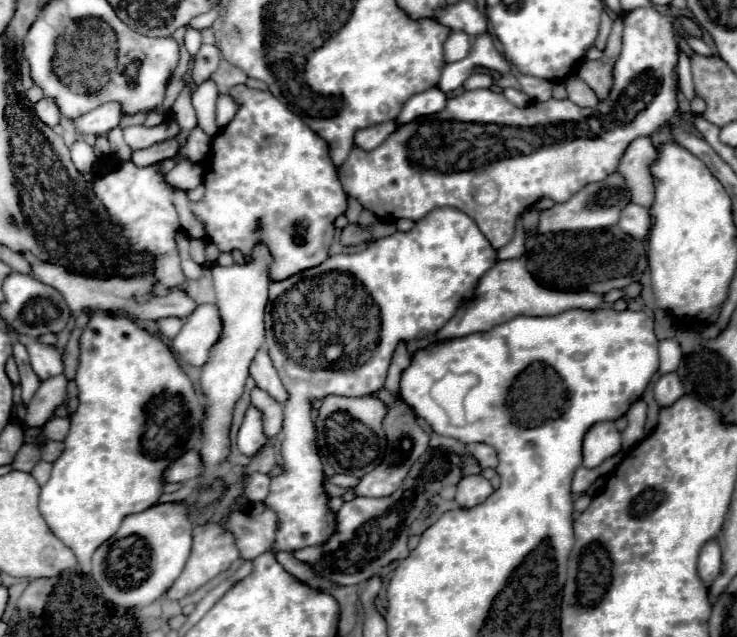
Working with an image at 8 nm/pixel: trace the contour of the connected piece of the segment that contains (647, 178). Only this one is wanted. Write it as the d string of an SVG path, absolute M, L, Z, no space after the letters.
M637 137L625 149L617 173L625 179L631 193L631 201L643 207L651 207L653 199L653 179L649 173L649 163L655 161L657 149L649 137Z

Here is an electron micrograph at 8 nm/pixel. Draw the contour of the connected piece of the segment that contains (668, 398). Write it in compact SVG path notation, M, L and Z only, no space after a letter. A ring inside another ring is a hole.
M673 371L673 373L665 373L659 377L653 393L655 393L655 401L661 407L665 407L665 405L671 405L675 399L679 399L685 393L685 389L683 389L679 375Z

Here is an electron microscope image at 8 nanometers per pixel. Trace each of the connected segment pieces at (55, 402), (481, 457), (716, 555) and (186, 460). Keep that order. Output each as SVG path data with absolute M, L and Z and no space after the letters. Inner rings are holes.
M63 375L41 381L37 393L27 405L27 417L25 417L27 425L43 427L51 417L51 413L63 403L65 389L67 389L67 379Z
M477 443L475 445L475 457L479 461L479 465L485 469L485 467L497 467L499 459L497 459L497 453L493 447L485 445L485 443Z
M715 539L707 541L699 553L699 577L703 579L703 583L711 585L715 581L715 577L721 571L721 547Z
M187 451L187 455L179 457L169 469L167 469L167 475L165 475L165 481L169 483L183 483L183 481L189 481L189 479L197 479L205 473L205 467L203 467L203 461L201 461L201 455L199 451Z

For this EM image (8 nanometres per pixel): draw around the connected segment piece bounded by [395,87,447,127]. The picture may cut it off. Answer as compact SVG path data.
M437 87L435 89L427 89L419 95L413 95L401 109L401 113L397 115L395 123L397 127L405 125L405 123L411 123L413 119L417 119L419 115L431 115L435 111L441 111L447 103L447 97L443 91L439 91Z

